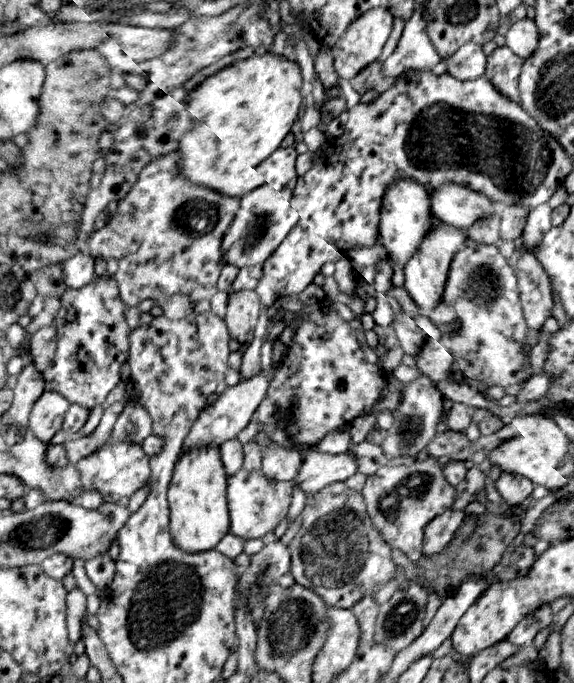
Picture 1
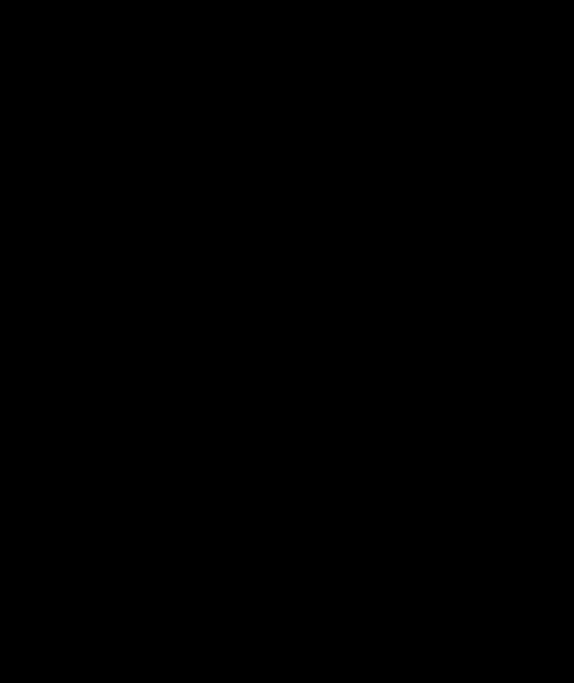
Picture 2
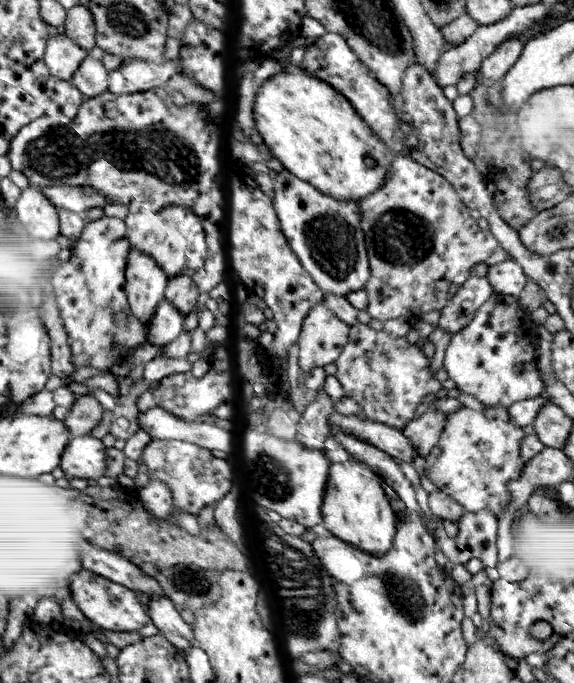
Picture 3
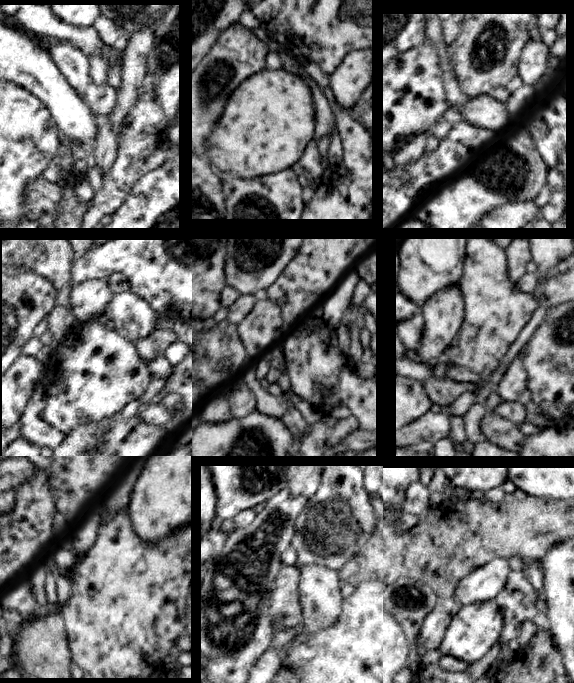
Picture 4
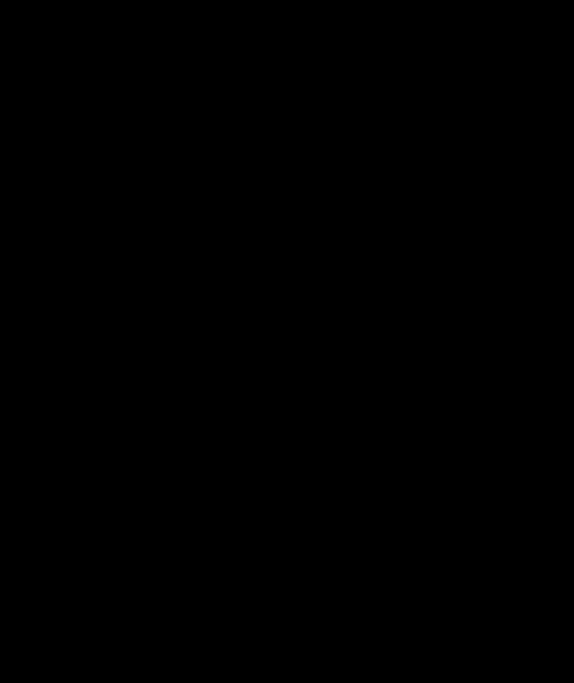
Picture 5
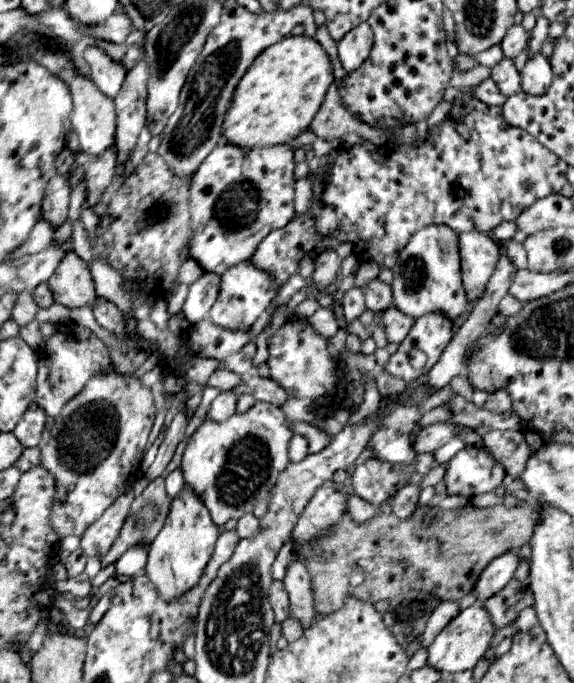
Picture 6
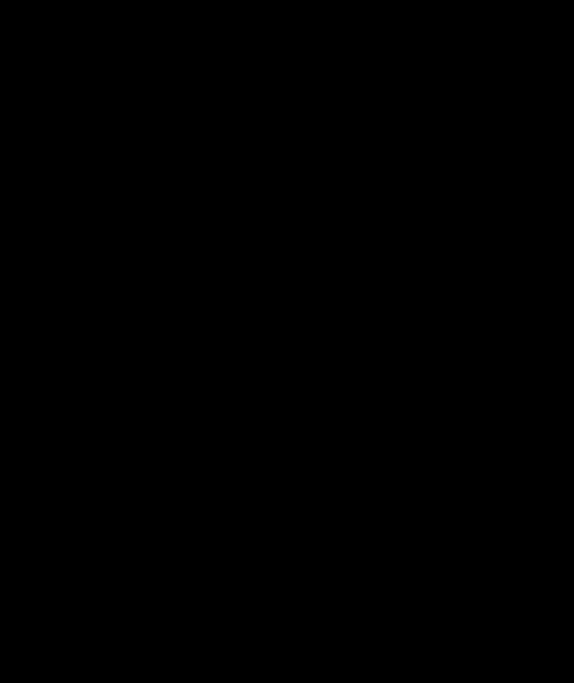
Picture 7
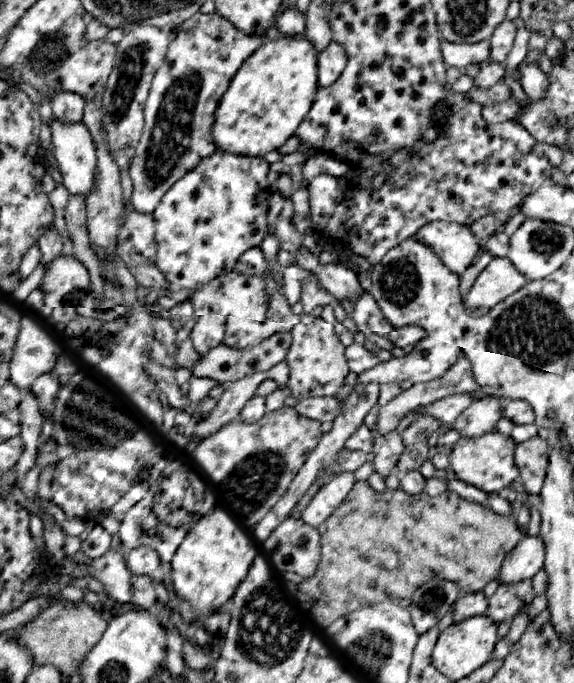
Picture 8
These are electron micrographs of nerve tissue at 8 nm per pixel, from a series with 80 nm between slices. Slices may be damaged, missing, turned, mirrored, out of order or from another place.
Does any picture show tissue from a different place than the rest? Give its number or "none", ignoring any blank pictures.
none

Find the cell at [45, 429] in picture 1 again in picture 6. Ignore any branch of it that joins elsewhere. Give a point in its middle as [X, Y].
[1, 454]

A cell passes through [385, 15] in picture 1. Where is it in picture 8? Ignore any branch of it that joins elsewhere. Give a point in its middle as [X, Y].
[330, 64]

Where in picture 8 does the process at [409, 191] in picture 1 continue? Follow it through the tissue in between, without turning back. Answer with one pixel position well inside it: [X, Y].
[564, 355]

